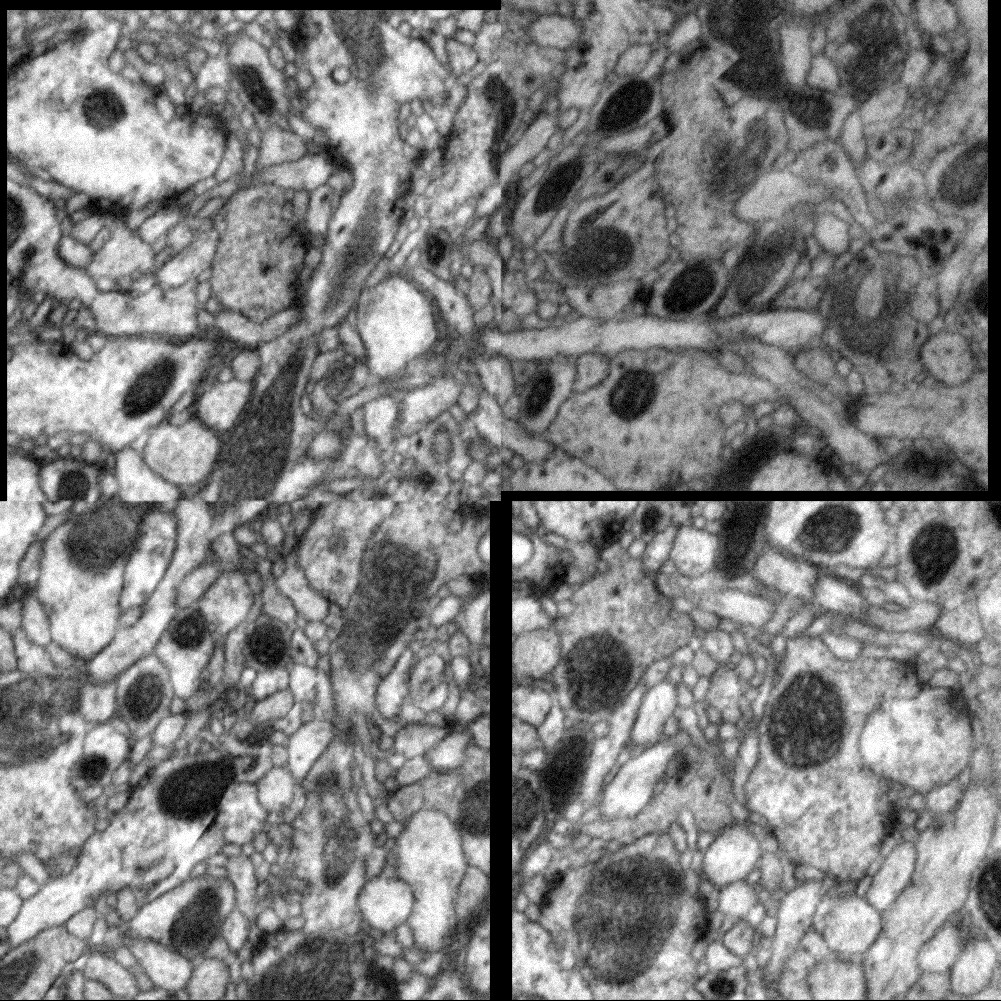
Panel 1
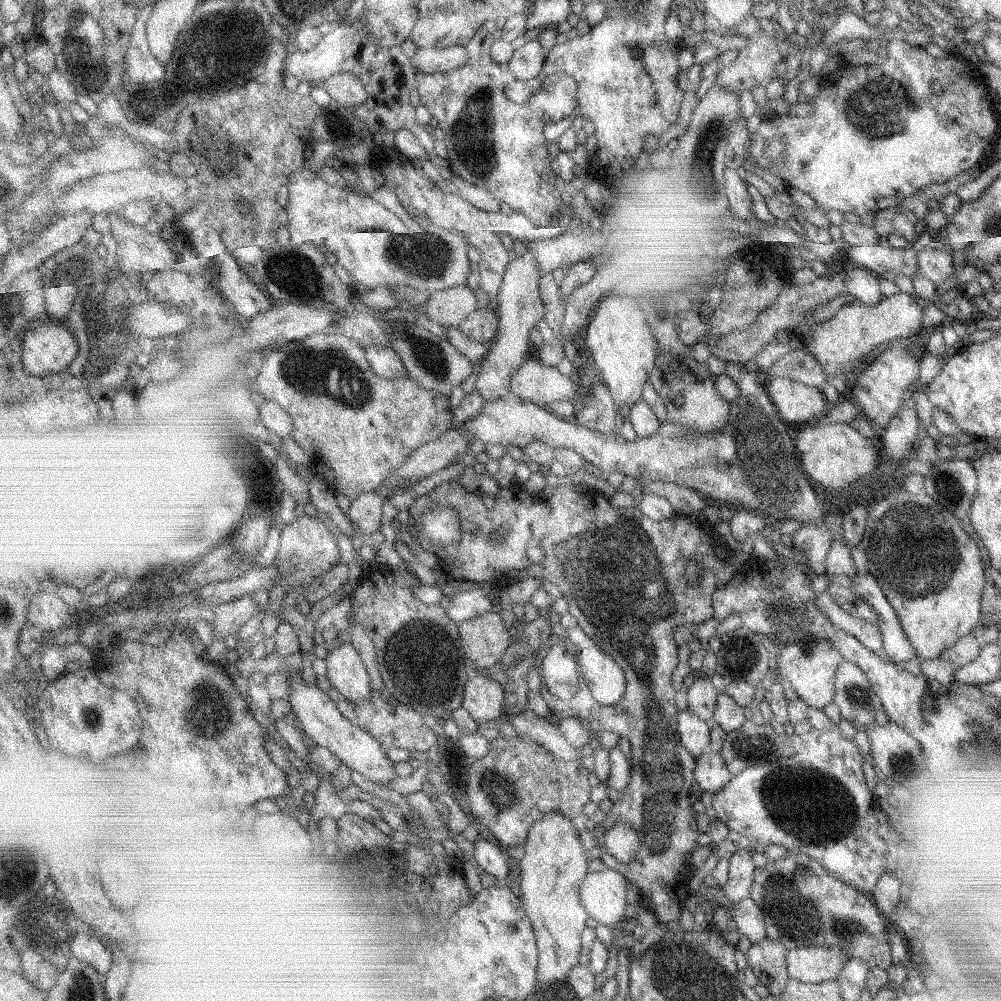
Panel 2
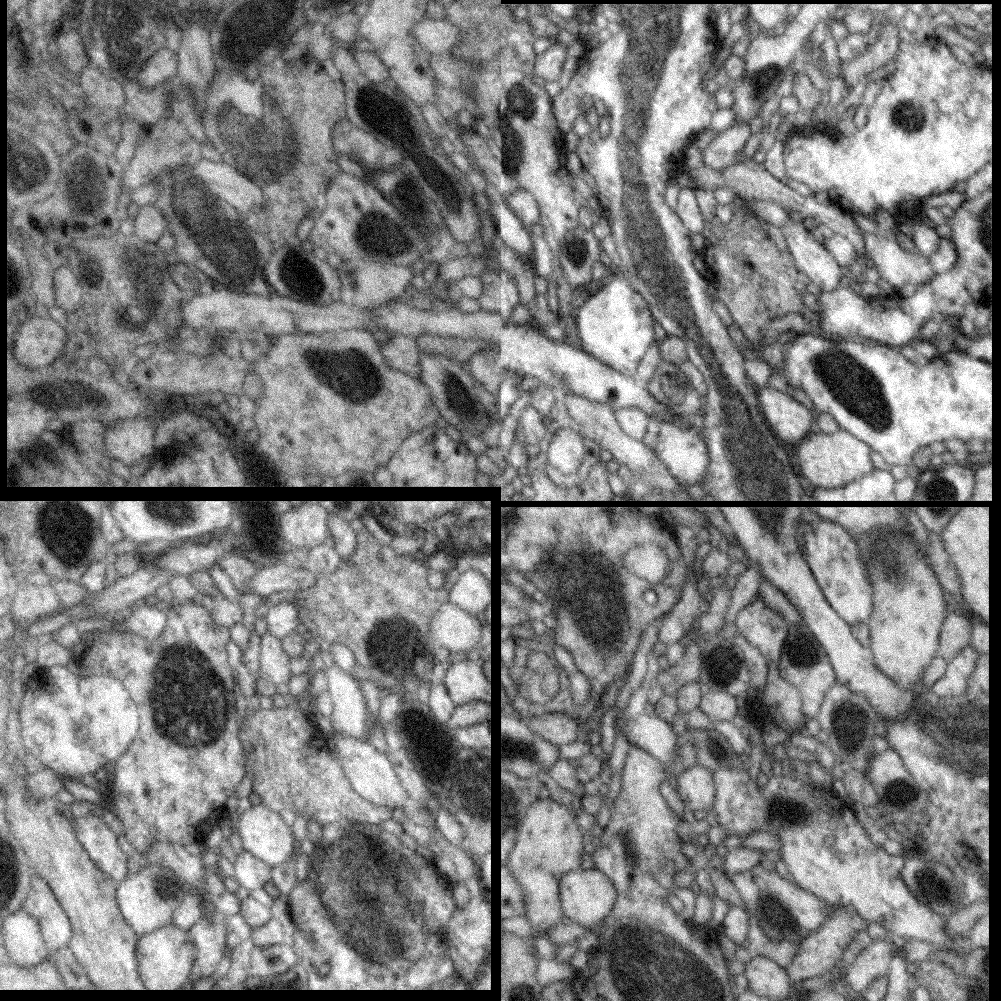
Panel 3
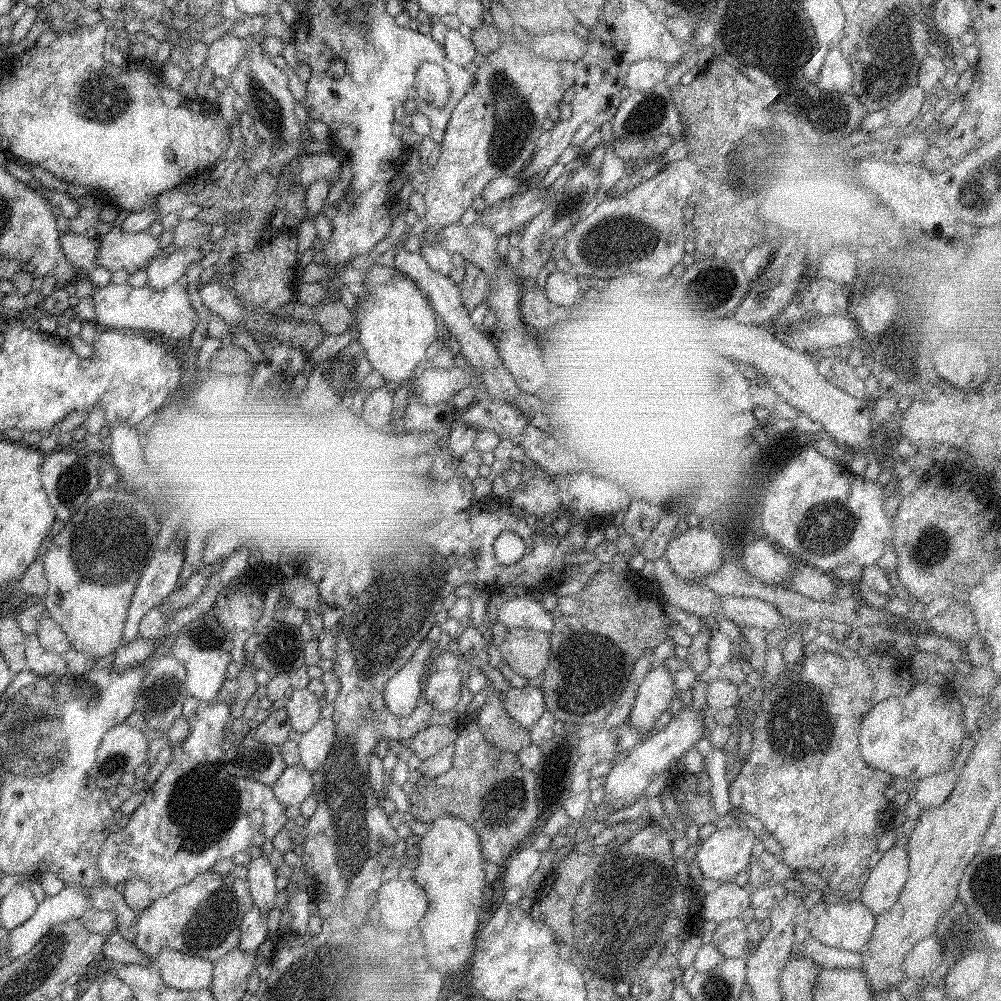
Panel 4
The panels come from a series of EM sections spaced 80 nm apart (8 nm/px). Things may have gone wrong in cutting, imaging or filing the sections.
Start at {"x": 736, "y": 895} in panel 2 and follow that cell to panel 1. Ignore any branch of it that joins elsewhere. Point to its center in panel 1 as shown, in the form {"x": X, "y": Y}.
{"x": 241, "y": 873}

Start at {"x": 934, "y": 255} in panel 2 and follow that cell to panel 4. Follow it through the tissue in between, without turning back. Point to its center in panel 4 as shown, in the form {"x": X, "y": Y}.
{"x": 78, "y": 250}

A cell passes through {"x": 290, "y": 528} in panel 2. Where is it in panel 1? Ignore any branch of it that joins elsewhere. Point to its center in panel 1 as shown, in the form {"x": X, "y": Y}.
{"x": 692, "y": 551}

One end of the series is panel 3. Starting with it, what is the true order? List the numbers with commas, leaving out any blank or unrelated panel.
3, 1, 4, 2

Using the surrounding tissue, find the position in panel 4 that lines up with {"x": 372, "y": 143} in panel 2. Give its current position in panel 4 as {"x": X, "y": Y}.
{"x": 619, "y": 132}

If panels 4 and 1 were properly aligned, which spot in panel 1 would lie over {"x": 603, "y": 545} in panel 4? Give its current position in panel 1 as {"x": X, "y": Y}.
{"x": 613, "y": 546}

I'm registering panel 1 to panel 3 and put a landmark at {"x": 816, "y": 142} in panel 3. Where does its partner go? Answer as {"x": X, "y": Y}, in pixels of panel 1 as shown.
{"x": 189, "y": 135}

